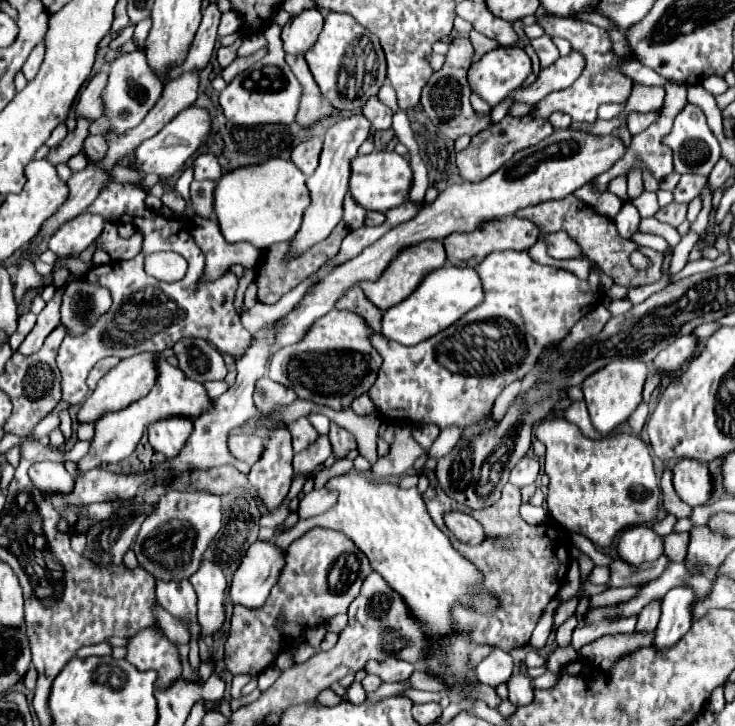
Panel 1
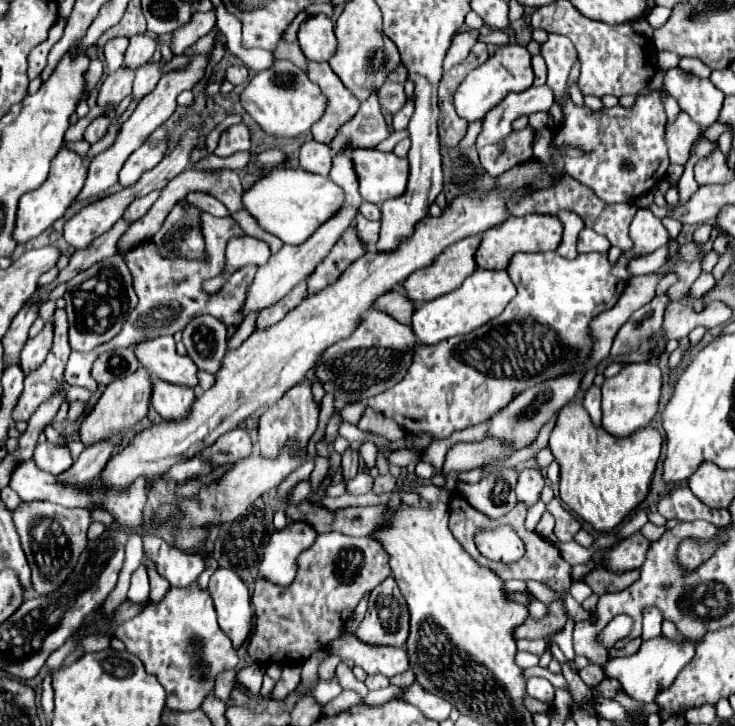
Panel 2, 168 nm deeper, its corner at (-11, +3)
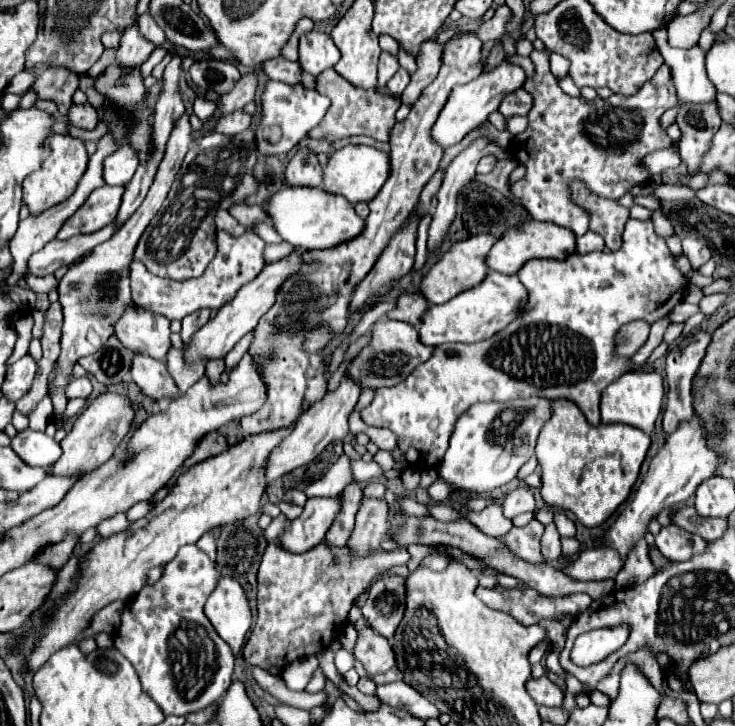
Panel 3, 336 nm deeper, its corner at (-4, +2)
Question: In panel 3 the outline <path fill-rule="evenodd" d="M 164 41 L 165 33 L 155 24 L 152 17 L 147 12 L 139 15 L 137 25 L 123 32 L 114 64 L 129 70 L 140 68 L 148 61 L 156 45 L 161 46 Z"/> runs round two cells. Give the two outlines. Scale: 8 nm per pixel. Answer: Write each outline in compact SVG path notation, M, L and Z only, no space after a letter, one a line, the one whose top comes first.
M146 12L143 15L139 15L137 21L138 29L144 40L152 42L152 44L161 46L166 41L164 31L161 31L160 27L155 24L155 21Z
M138 24L134 25L127 32L123 32L114 64L129 70L140 68L142 64L148 61L148 57L152 55L155 49L155 44L144 40L144 37L141 36Z

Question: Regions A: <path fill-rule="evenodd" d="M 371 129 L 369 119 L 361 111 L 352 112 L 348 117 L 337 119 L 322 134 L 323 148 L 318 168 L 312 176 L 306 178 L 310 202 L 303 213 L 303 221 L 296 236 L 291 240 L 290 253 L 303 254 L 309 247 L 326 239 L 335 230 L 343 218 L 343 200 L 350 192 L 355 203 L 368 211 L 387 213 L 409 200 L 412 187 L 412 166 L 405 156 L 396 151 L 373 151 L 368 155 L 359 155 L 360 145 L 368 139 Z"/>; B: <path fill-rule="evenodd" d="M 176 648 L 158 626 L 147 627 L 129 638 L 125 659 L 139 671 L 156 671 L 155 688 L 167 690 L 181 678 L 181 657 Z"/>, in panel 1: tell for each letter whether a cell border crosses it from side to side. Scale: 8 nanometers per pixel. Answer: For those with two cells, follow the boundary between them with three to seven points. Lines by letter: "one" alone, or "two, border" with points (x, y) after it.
A: two, border (358, 155), (350, 164), (349, 191)
B: one

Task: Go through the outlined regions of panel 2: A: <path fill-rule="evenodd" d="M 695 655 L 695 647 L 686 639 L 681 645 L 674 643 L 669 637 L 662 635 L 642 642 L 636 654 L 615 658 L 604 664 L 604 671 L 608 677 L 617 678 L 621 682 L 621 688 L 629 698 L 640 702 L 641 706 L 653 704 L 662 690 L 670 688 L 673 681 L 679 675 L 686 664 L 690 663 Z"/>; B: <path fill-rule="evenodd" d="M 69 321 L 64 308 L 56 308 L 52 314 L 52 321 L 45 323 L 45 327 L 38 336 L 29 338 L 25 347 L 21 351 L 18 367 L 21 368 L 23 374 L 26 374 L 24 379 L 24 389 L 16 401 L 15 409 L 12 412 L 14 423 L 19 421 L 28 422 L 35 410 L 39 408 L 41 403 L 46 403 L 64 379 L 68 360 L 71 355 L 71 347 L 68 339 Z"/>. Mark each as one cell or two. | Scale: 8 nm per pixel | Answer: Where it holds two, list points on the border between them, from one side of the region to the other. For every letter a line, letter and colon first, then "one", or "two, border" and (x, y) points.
A: one
B: two, border (52, 321), (52, 343), (46, 357), (38, 367), (26, 375)

